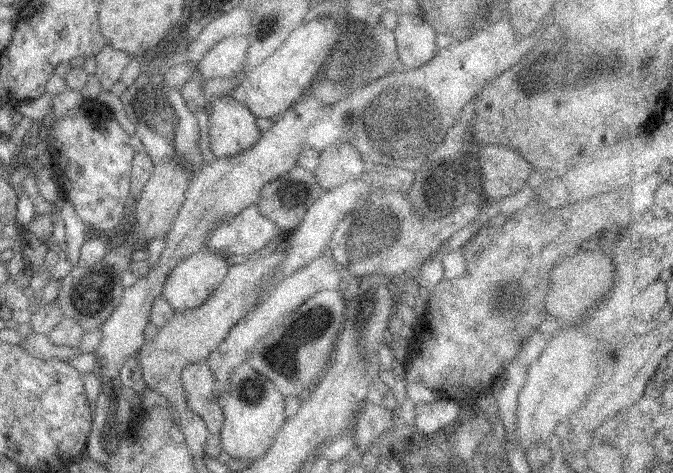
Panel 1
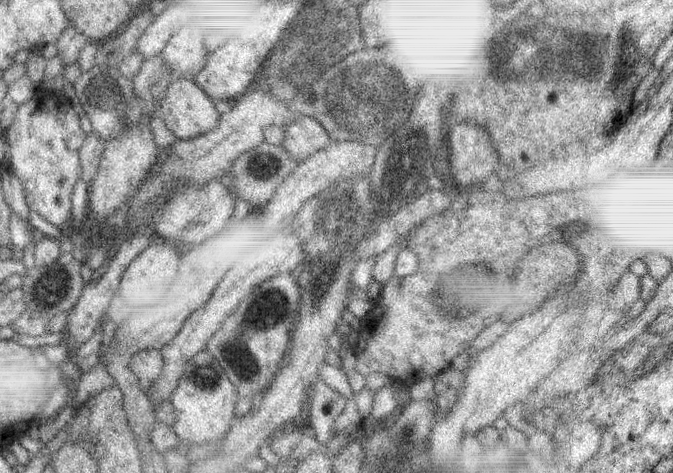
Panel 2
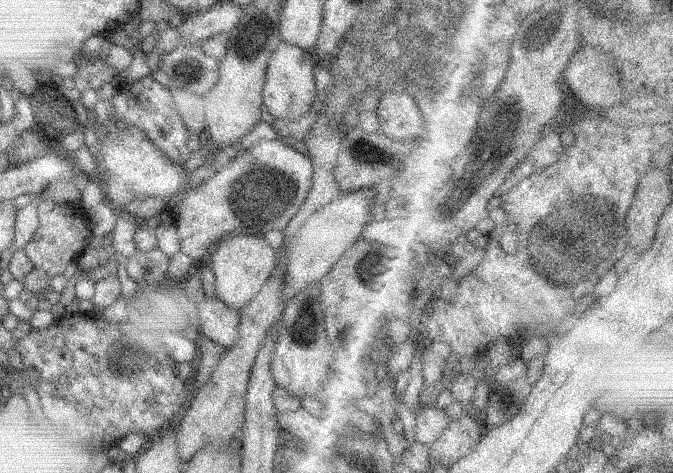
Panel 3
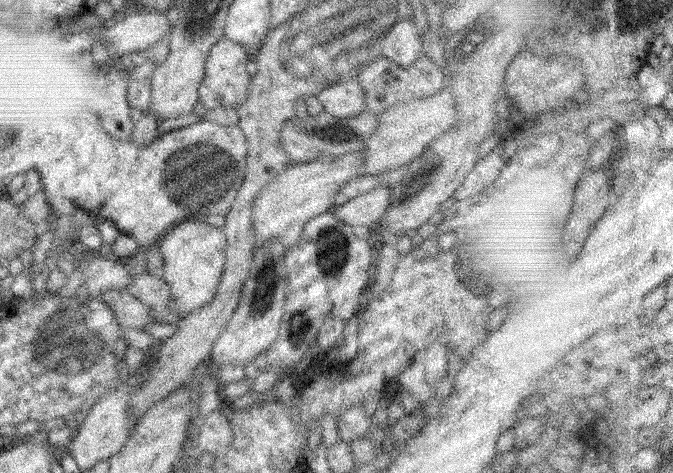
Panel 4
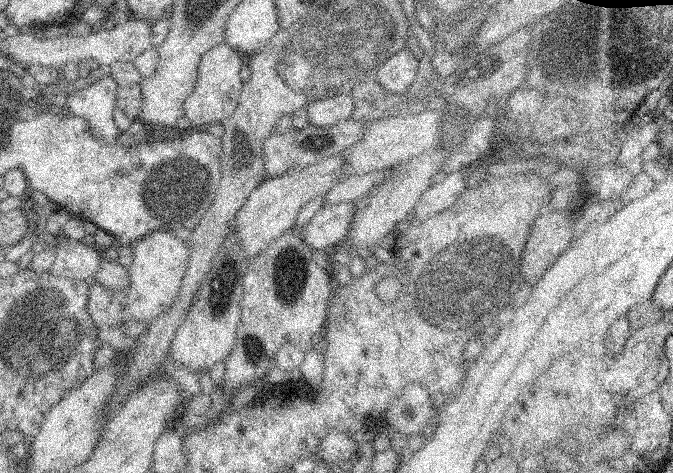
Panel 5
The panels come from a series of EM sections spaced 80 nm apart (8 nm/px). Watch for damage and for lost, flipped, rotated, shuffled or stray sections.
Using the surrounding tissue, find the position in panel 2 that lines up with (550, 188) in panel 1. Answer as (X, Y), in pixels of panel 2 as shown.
(507, 184)

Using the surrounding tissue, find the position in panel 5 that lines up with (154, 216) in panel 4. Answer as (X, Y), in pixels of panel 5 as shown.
(131, 221)

